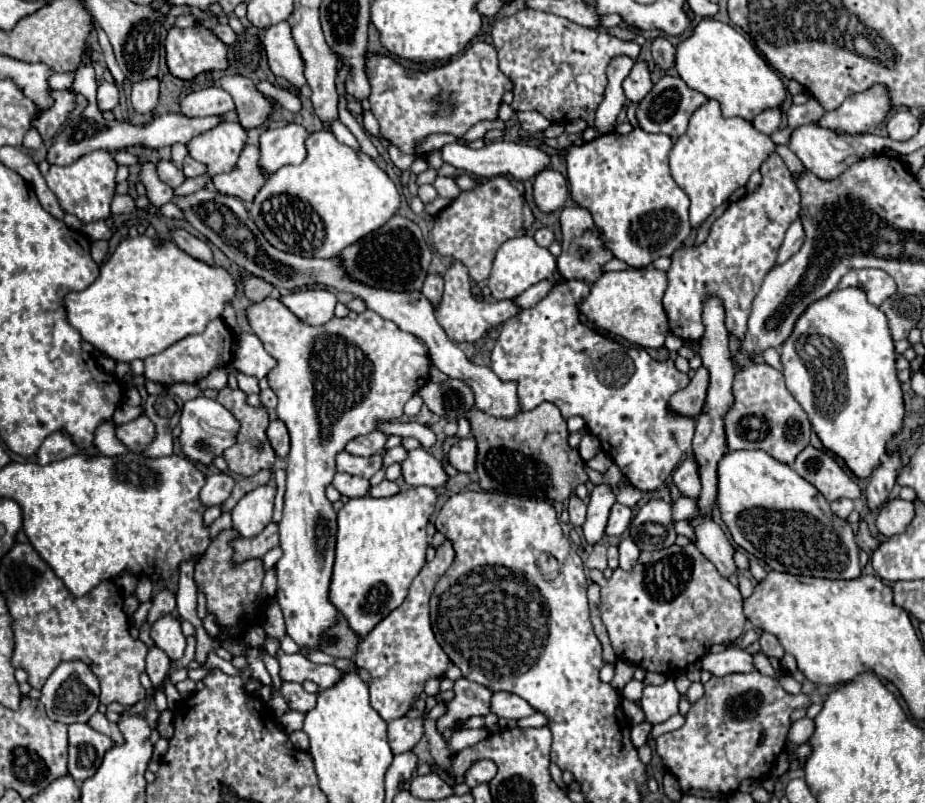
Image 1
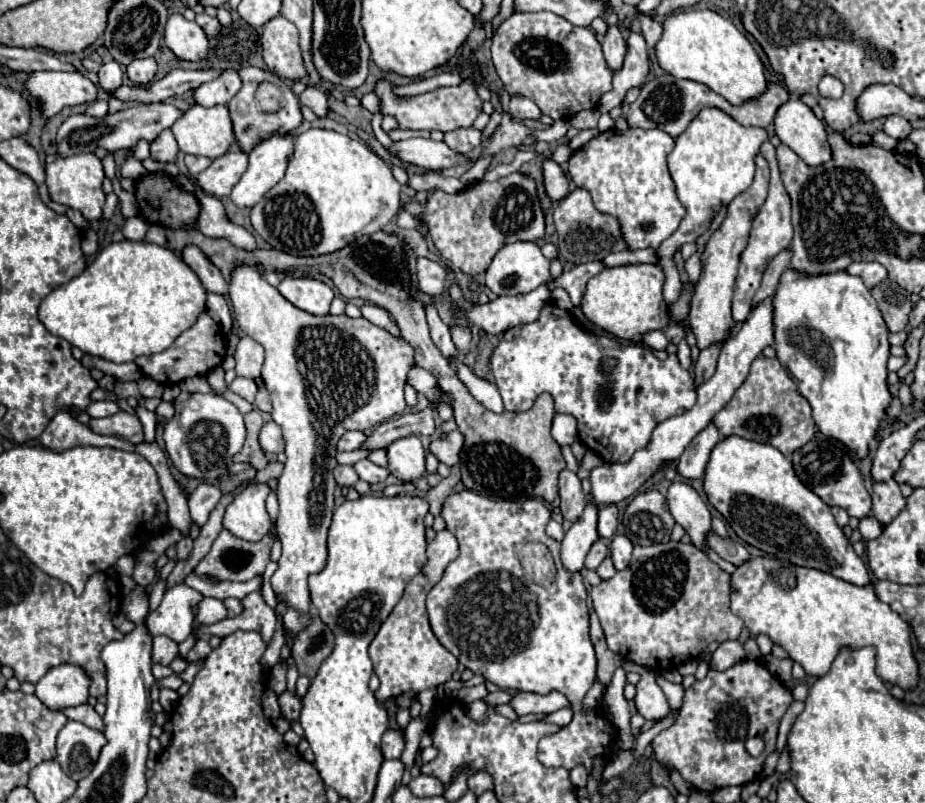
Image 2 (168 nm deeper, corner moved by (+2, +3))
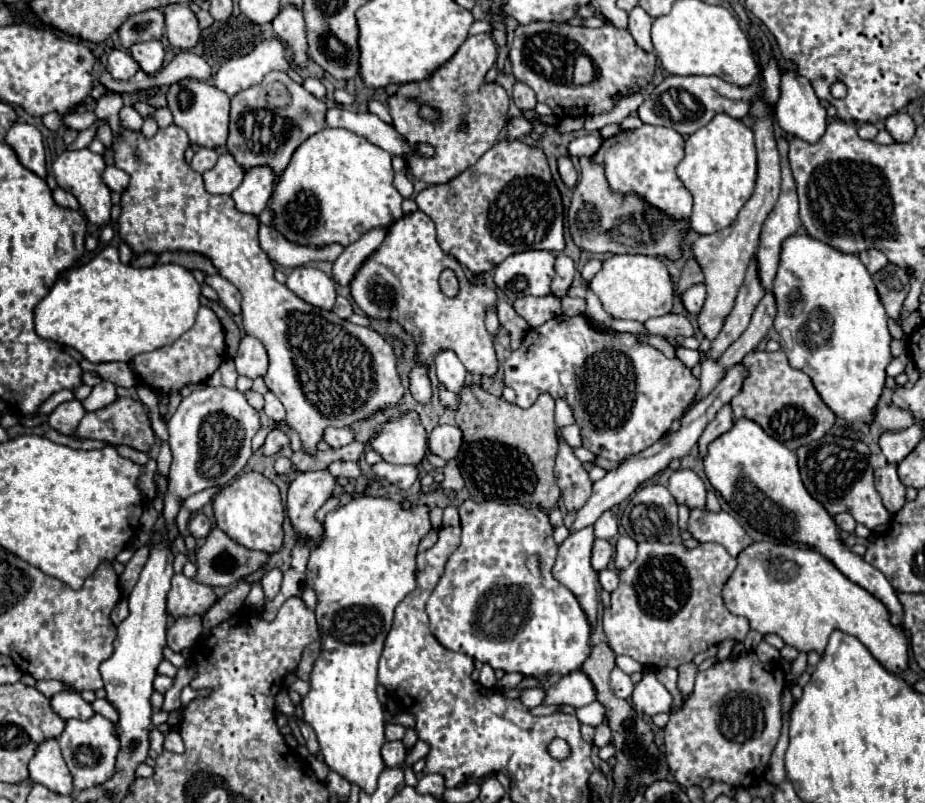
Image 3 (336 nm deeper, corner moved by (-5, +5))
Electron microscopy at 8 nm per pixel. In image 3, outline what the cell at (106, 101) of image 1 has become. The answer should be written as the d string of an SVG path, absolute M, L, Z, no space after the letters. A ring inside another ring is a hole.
M113 50L109 54L107 70L115 80L129 80L139 70L139 64L127 50Z

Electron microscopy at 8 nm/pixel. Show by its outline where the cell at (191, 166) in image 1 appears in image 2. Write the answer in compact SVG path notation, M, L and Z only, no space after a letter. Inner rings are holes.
M186 156L184 162L186 162L188 172L190 172L192 176L198 176L202 170L206 170L206 168L210 166L212 160L210 160L210 158L202 158L202 156Z

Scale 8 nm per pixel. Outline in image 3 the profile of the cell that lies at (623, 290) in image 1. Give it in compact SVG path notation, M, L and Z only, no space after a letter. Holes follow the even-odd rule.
M609 256L603 260L601 270L589 282L589 288L597 294L603 308L613 318L645 322L653 316L665 316L673 308L673 284L667 266L653 256Z

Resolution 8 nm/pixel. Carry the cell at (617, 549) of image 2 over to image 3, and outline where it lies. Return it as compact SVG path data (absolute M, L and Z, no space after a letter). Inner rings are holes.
M621 536L621 538L617 540L617 546L615 546L613 566L615 566L617 570L627 568L627 566L635 560L635 554L637 554L637 544L635 544L635 540L631 540L629 536Z

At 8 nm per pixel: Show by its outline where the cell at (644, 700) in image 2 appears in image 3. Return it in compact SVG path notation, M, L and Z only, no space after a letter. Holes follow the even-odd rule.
M649 672L649 674L643 674L643 680L639 684L635 684L631 702L637 712L655 716L659 712L671 712L673 698L667 692L667 688L655 678L655 674Z

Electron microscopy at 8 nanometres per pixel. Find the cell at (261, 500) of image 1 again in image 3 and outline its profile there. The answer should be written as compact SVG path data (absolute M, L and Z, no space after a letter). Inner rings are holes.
M261 472L241 474L231 484L221 488L213 498L213 516L217 528L245 548L273 554L283 544L285 508L281 502L281 492L277 484Z

